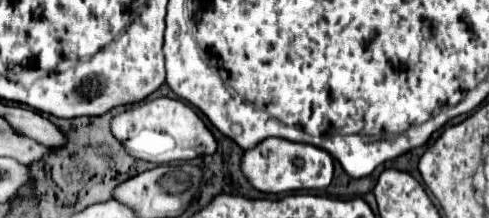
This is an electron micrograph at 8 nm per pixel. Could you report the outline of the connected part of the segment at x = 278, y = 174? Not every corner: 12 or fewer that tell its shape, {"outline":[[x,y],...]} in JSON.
{"outline":[[269,137],[241,169],[263,193],[327,189],[333,157]]}

